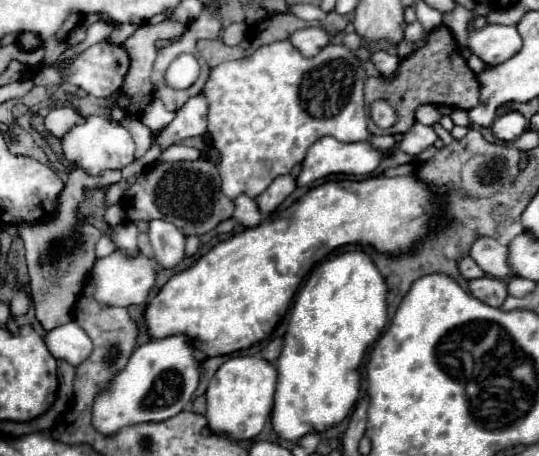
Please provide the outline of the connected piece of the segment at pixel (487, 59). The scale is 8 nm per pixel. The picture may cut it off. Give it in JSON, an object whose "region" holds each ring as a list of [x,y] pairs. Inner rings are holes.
{"region":[[[487,24],[481,30],[467,30],[467,46],[485,64],[501,64],[521,50],[521,36],[517,26]]]}

